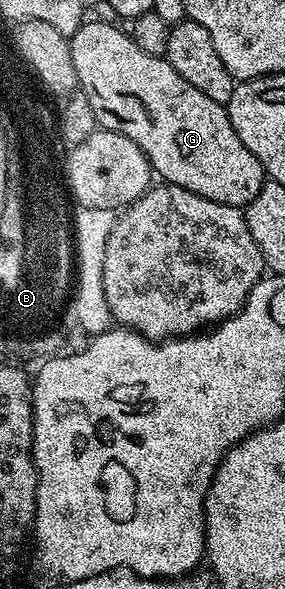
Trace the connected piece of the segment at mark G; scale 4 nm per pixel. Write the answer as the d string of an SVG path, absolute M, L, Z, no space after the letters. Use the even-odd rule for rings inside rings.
M85 21L70 36L68 44L70 57L74 57L79 94L84 94L93 117L100 122L97 124L105 131L117 131L130 137L130 141L146 153L153 172L159 178L161 175L165 184L190 189L190 193L198 193L210 201L241 209L254 201L258 189L262 189L266 181L264 166L254 153L250 153L250 149L246 149L246 145L242 145L242 137L238 137L225 104L213 101L206 97L206 93L194 89L194 85L190 85L190 81L186 81L186 77L182 77L182 73L178 73L165 56L151 55L138 49L131 34L112 23Z

